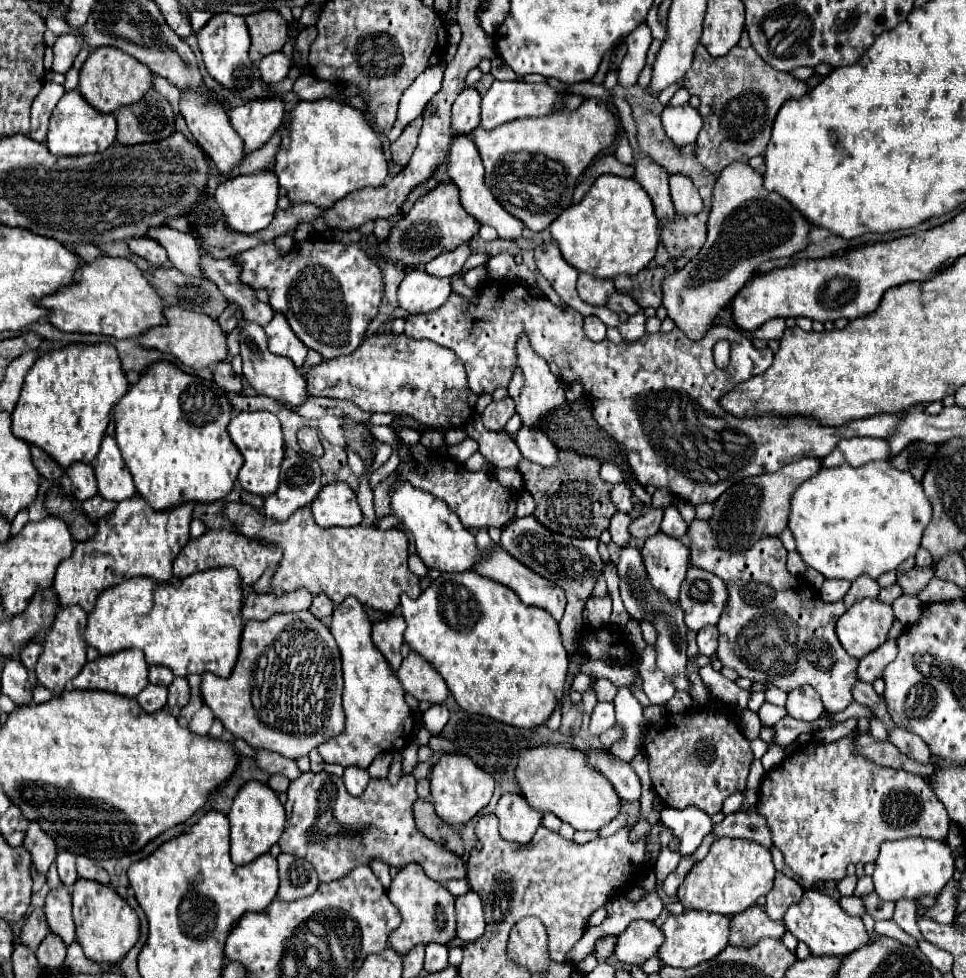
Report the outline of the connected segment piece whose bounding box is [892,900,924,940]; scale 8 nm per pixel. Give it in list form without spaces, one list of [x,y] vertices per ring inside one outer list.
[[[900,900],[900,902],[896,902],[896,910],[894,910],[894,918],[892,918],[892,920],[894,920],[904,932],[908,932],[910,936],[914,936],[916,940],[922,940],[924,936],[920,934],[918,926],[916,926],[916,912],[918,912],[916,902]]]

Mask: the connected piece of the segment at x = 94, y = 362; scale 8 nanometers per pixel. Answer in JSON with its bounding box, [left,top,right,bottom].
[12,344,128,468]

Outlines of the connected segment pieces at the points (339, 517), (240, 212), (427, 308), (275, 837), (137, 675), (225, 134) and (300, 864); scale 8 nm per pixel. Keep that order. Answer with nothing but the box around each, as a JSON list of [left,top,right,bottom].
[[310,480,364,528],[216,170,278,234],[398,270,452,314],[228,782,286,864],[72,650,148,696],[180,94,248,178],[276,854,318,902]]

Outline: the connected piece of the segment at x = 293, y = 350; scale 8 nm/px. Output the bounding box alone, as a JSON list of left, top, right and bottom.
[264,314,308,368]

